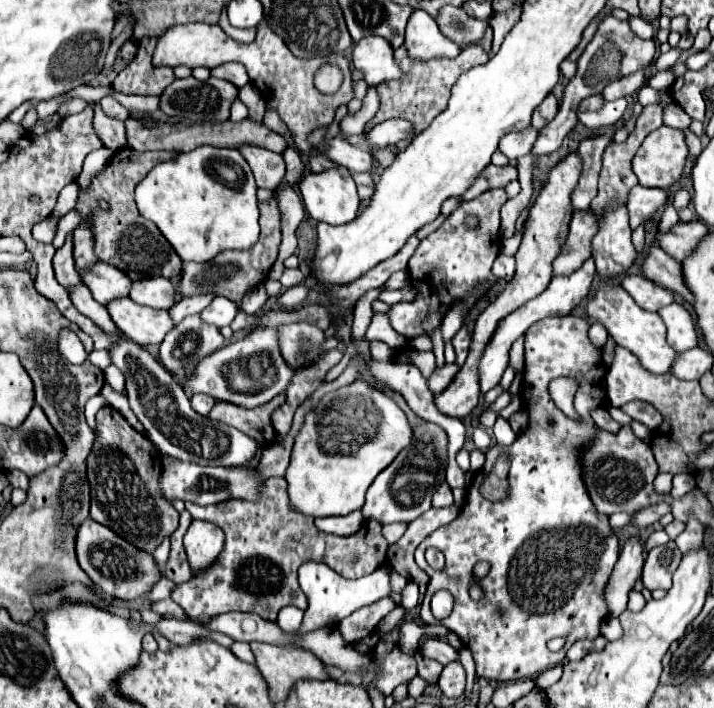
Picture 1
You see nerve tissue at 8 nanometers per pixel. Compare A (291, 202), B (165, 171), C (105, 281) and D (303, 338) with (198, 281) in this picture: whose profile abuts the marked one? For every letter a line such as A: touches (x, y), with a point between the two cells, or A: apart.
A: touches (280, 232)
B: touches (232, 249)
C: apart
D: apart

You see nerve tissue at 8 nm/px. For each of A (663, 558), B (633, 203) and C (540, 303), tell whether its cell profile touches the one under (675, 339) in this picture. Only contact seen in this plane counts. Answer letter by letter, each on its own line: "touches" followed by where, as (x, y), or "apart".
A: apart
B: apart
C: apart

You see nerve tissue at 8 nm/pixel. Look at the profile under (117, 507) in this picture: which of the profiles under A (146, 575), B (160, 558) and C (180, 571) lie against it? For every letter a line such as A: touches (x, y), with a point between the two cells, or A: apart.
A: touches (119, 535)
B: touches (160, 544)
C: touches (177, 525)

